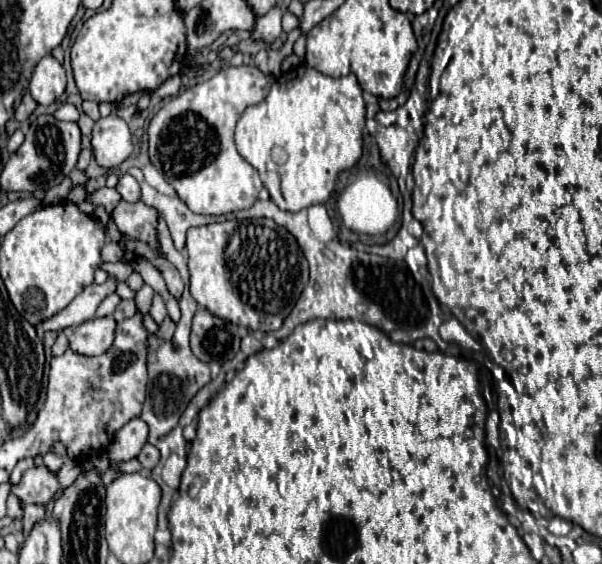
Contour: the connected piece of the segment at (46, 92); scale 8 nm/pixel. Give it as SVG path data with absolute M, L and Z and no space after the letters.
M46 55L32 73L28 85L30 95L38 105L50 105L64 93L64 87L66 87L64 67L52 55Z

